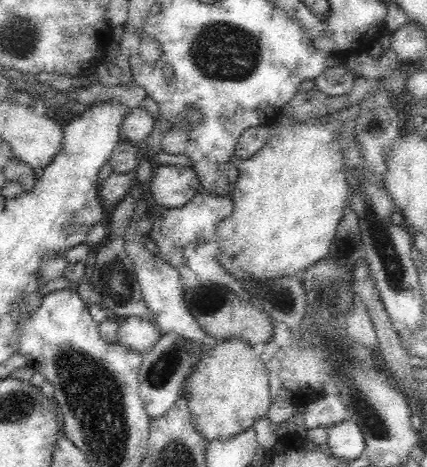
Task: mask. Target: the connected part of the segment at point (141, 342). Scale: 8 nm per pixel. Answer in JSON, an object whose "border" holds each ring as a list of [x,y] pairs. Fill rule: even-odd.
{"border":[[[138,317],[124,319],[117,328],[117,342],[136,353],[144,354],[146,349],[152,349],[160,337],[160,331],[153,322]]]}

